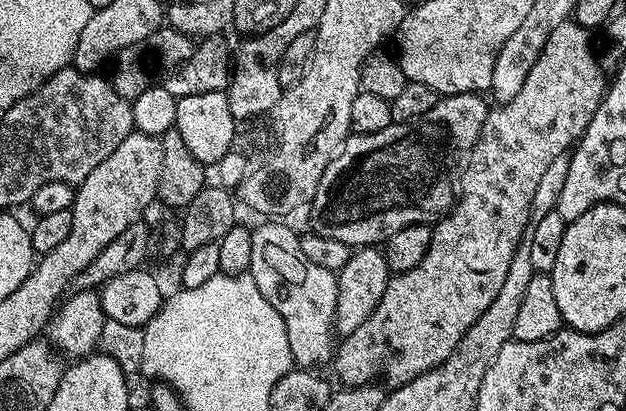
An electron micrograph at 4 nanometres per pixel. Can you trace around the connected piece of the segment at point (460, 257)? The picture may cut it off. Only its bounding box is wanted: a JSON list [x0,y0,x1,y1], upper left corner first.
[332,19,608,387]

